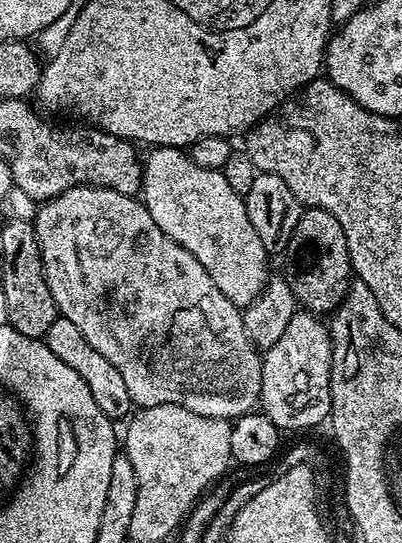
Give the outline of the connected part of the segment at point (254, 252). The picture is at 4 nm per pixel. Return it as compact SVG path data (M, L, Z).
M156 146L149 153L144 158L140 198L152 220L156 220L156 228L160 228L160 232L164 232L188 252L192 252L192 256L196 256L196 260L204 264L208 276L216 280L216 288L220 288L220 292L224 292L224 296L228 296L232 304L240 308L251 306L266 287L268 255L264 244L260 244L260 236L256 236L256 228L252 228L252 220L248 220L243 195L232 190L221 170L202 168L185 149Z

